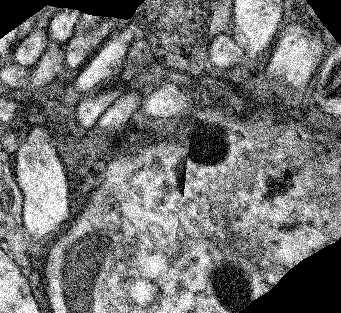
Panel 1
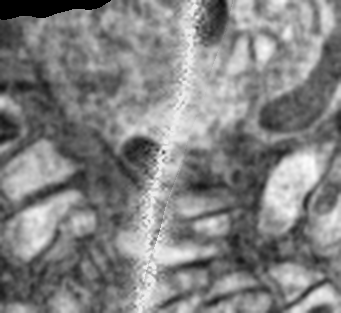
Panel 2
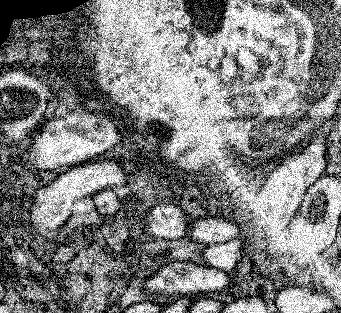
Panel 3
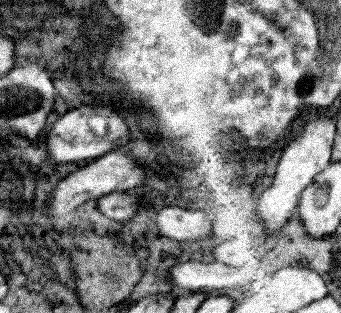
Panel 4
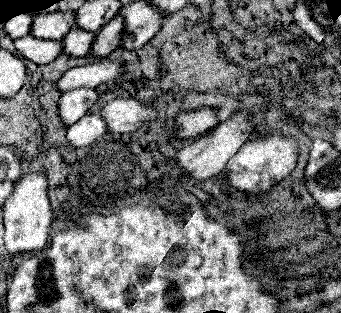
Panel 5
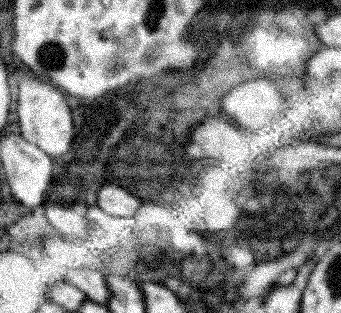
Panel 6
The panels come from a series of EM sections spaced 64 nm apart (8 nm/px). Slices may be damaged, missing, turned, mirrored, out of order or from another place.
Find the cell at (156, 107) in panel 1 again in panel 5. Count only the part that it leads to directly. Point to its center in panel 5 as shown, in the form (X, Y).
(122, 114)

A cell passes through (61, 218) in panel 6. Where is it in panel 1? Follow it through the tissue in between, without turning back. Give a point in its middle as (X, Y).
(93, 104)

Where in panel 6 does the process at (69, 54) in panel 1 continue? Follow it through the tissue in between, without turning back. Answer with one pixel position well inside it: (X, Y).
(66, 296)

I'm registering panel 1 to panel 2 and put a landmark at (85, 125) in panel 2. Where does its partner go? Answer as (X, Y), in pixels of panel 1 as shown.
(271, 139)

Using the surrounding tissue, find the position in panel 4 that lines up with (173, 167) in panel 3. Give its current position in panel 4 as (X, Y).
(171, 168)

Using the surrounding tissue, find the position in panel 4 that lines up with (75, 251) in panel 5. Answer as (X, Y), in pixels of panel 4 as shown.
(274, 90)

